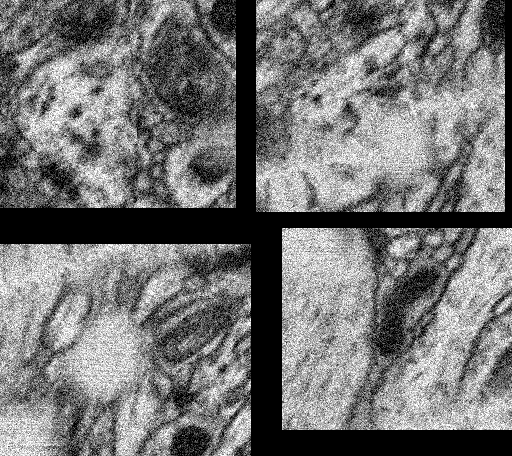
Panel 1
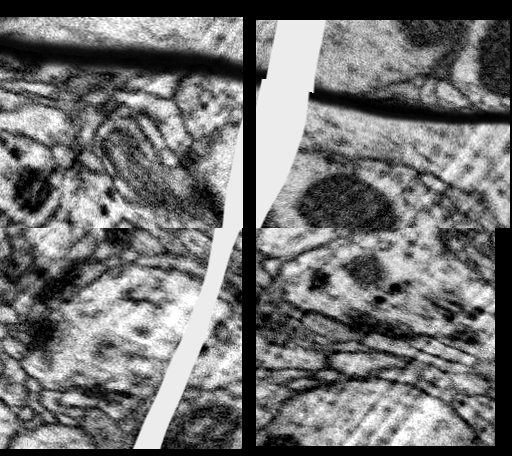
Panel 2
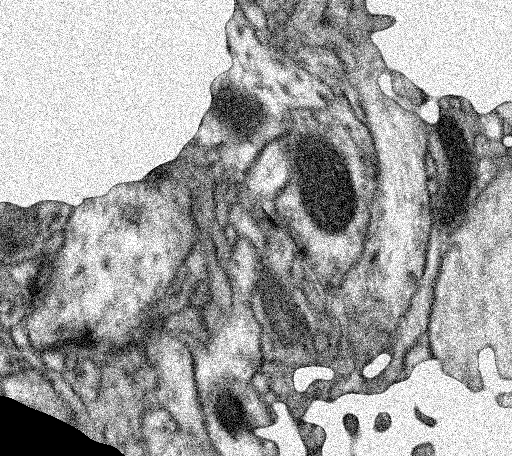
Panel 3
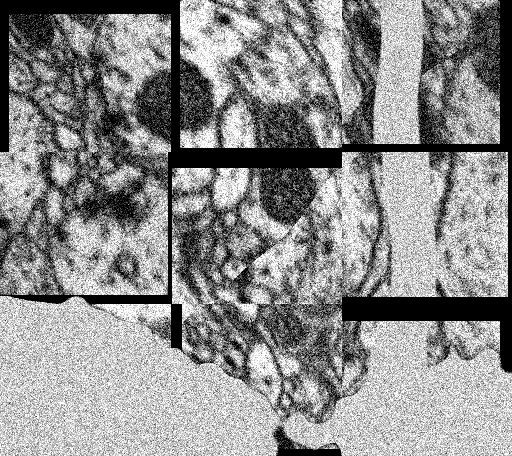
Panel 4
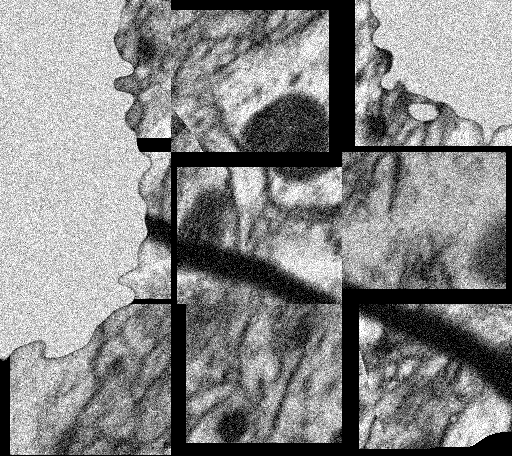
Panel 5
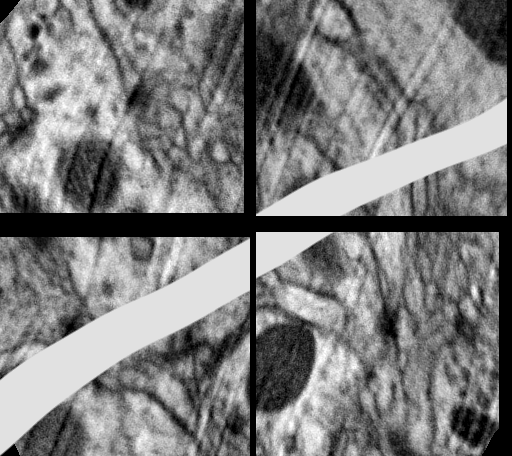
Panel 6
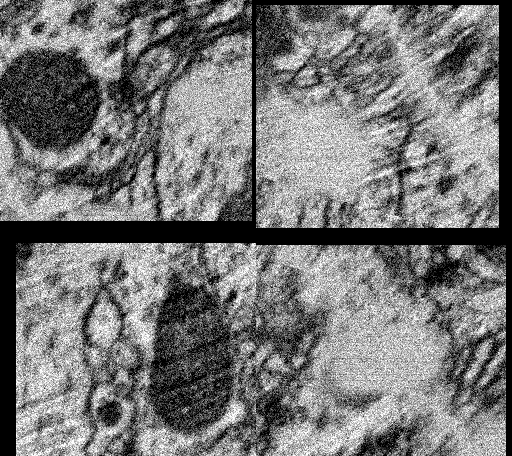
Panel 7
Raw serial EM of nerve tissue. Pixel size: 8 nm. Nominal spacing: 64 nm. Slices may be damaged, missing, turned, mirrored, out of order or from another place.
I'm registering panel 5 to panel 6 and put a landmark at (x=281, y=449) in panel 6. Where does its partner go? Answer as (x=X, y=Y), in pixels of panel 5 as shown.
(x=365, y=47)

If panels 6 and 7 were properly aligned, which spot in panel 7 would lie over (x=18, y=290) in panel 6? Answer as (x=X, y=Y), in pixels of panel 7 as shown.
(x=477, y=341)

